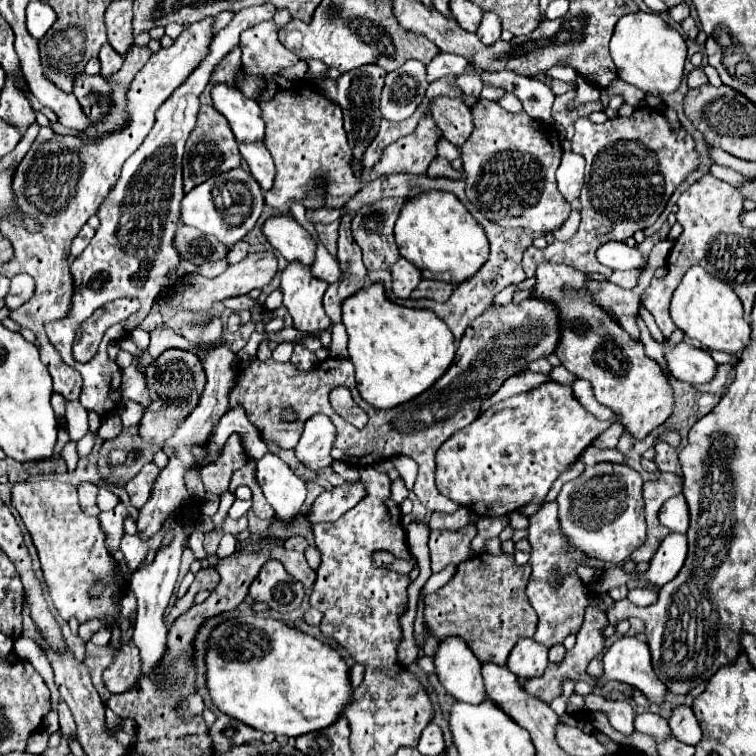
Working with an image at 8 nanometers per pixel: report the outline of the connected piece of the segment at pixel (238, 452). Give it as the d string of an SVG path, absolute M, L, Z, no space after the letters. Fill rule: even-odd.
M233 435L225 443L221 457L213 465L209 465L207 471L201 471L201 479L203 479L205 491L221 495L229 487L231 475L241 467L243 461L245 461L245 455L243 455L241 441L239 441L237 435Z

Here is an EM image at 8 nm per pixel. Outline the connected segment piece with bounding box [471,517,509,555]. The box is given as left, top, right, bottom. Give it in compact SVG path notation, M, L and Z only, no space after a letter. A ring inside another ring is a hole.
M481 517L477 523L477 535L471 541L471 547L477 555L485 553L485 543L493 537L499 537L499 533L503 531L503 527L507 525L509 517Z

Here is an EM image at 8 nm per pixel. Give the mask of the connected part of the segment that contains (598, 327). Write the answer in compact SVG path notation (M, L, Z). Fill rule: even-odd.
M543 263L537 267L535 279L537 283L529 297L551 303L559 313L561 337L555 355L561 365L573 375L591 381L597 401L613 411L621 411L621 423L631 435L649 435L673 411L673 389L659 363L649 359L643 343L633 339L607 309L593 301L593 293L585 289L589 275L563 263Z

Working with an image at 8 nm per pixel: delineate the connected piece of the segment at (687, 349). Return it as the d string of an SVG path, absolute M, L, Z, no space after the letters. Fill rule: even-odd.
M663 341L661 347L665 353L667 367L675 379L699 385L699 383L709 381L715 375L717 363L713 361L713 357L707 351L697 349L685 341L681 341L677 345Z

